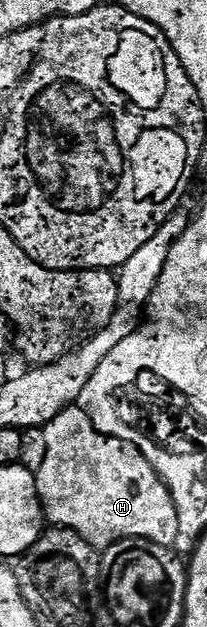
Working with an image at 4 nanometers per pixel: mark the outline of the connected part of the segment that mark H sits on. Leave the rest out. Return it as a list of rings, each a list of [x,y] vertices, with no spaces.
[[[79,406],[68,407],[43,429],[47,437],[47,458],[43,469],[35,472],[41,509],[53,527],[65,527],[79,533],[92,547],[104,549],[124,539],[146,539],[155,545],[172,548],[179,534],[179,515],[170,484],[151,467],[140,449],[119,437],[105,436],[95,429],[91,417]]]

